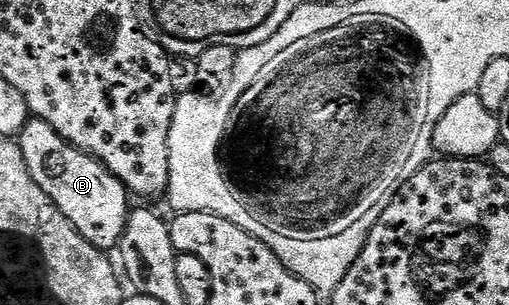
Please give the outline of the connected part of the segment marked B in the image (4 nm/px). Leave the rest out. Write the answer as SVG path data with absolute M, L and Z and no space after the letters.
M31 118L27 126L23 126L19 143L23 150L23 158L27 162L27 170L31 170L31 178L43 189L43 194L59 206L59 214L91 242L91 246L102 250L116 249L120 245L131 211L131 193L128 188L103 166L94 156L88 156L83 150L71 146L47 122Z

